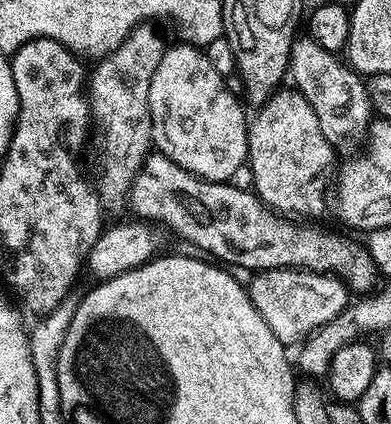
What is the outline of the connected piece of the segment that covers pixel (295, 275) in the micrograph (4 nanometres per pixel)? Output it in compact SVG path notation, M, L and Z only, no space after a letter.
M265 268L253 276L256 277L247 289L254 310L262 314L262 322L270 326L274 338L285 346L303 344L350 303L349 285L339 276L326 272L310 272L303 268Z

